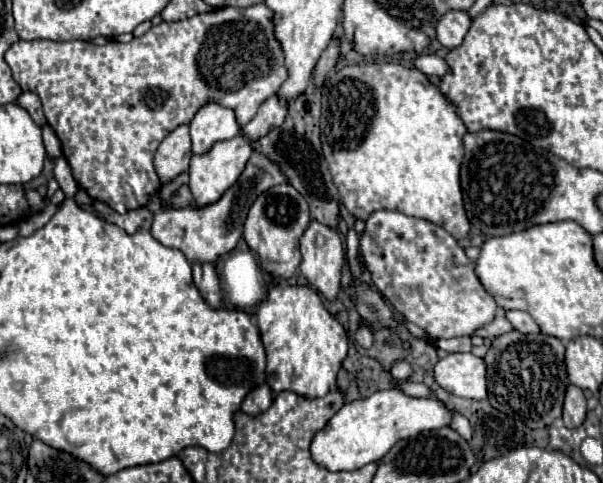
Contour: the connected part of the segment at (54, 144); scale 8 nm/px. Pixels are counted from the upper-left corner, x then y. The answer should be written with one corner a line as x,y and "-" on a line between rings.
49,126
43,128
43,142
45,142
45,150
47,150
49,158
59,158
61,156
61,142

